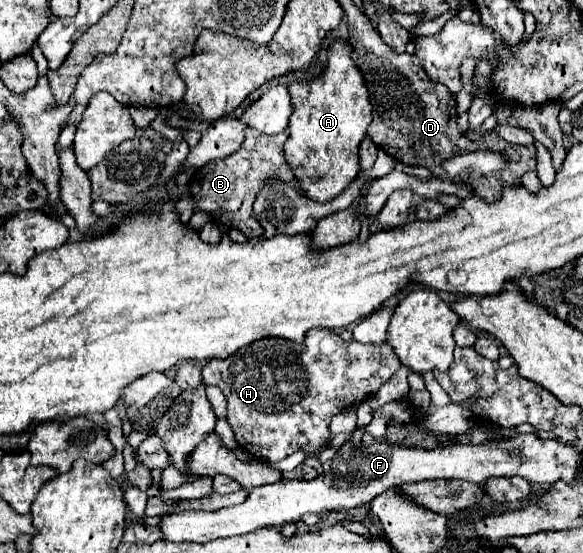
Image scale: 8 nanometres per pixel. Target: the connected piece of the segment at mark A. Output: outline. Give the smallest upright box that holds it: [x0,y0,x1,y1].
[284,39,372,203]

